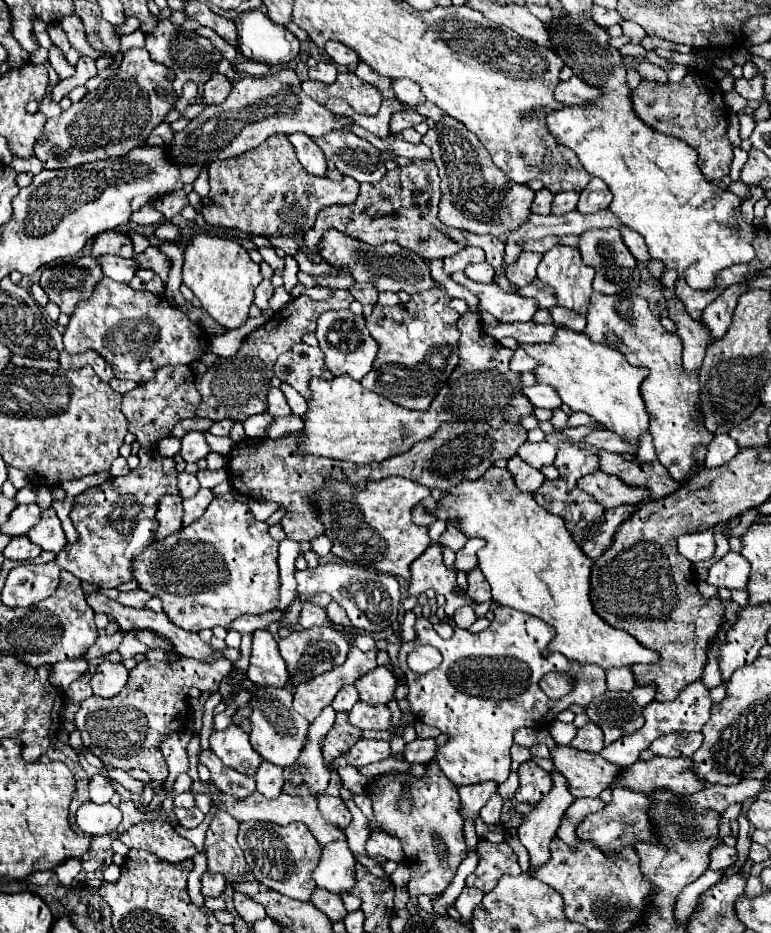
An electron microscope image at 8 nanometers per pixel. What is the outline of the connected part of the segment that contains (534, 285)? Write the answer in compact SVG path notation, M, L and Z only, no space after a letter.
M540 279L532 281L532 283L530 283L526 289L522 289L520 293L526 295L526 297L534 297L534 299L540 303L542 309L550 309L550 307L556 307L556 305L558 305L558 303L556 303L554 289L548 287L548 285L544 285L544 283L540 283Z

